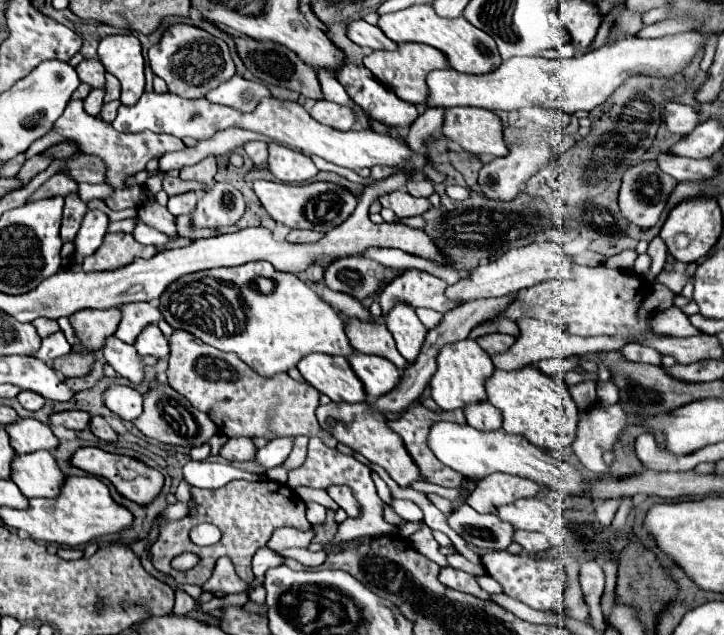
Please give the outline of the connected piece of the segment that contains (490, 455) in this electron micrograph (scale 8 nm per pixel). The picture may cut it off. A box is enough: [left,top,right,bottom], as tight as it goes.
[427,421,585,495]

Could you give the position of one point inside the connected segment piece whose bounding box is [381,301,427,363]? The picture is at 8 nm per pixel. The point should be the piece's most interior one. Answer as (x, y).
(402, 321)

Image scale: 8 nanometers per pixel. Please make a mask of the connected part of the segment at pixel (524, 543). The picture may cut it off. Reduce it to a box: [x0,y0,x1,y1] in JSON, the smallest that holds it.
[513,531,549,553]

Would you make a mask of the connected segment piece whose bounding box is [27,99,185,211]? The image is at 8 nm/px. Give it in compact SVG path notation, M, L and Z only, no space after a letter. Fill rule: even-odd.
M73 99L67 109L63 111L63 115L55 121L53 129L43 135L41 139L37 139L29 149L27 149L27 157L33 157L45 149L49 149L51 145L55 143L61 143L61 141L77 141L79 145L79 151L83 153L93 153L93 155L101 155L101 159L105 161L107 165L107 183L111 183L115 187L115 195L105 199L107 207L113 209L113 211L119 211L119 209L127 209L127 207L139 207L141 201L139 201L139 191L141 187L133 187L133 189L125 189L123 187L123 181L127 175L133 175L137 171L143 171L147 167L147 163L153 159L153 157L163 157L165 153L171 153L171 151L183 151L185 149L185 143L173 135L159 135L159 133L153 133L153 131L143 131L143 133L119 133L115 131L109 123L105 121L99 121L97 117L91 117L85 113L83 109L83 99Z

